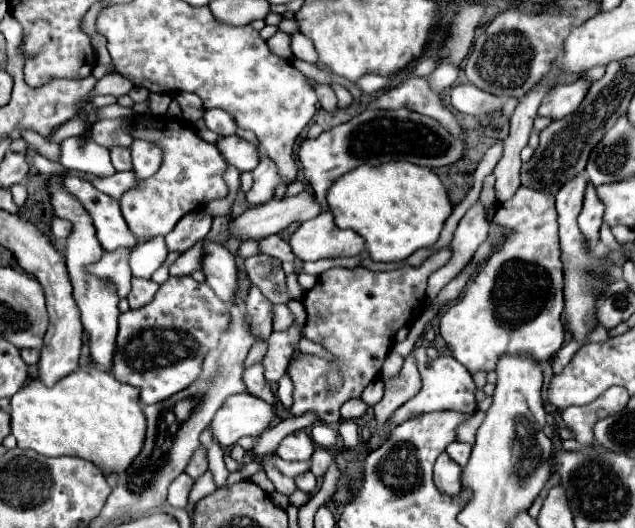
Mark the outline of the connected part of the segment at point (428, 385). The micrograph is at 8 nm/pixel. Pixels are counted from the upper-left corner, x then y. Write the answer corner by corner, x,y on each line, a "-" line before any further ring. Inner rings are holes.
419,346
415,348
415,358
417,358
417,368
423,380
423,388
417,396
413,396
409,402
405,402
401,408
395,410
395,414
391,416
393,424
401,424
405,420
409,420
411,414
425,414
425,412
435,412
435,410
443,410
443,408
451,408
451,410
459,410
459,412
475,412
475,392
477,386
473,382
473,376
469,374
469,370
459,364
453,356
439,356
435,360
427,358
425,348

